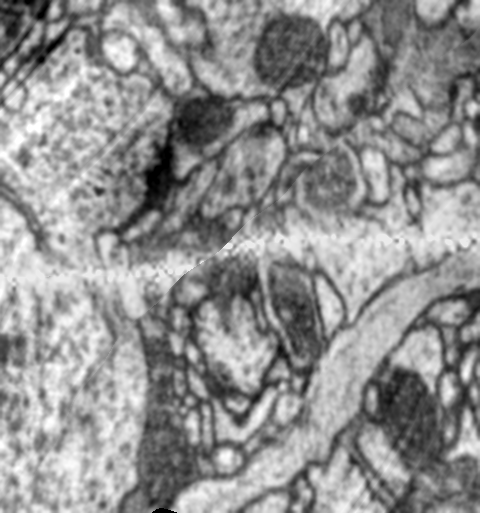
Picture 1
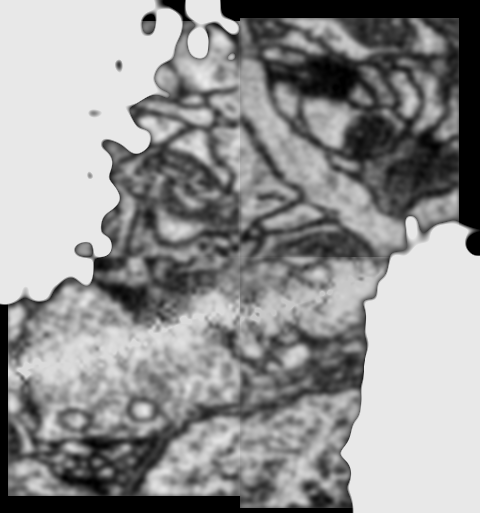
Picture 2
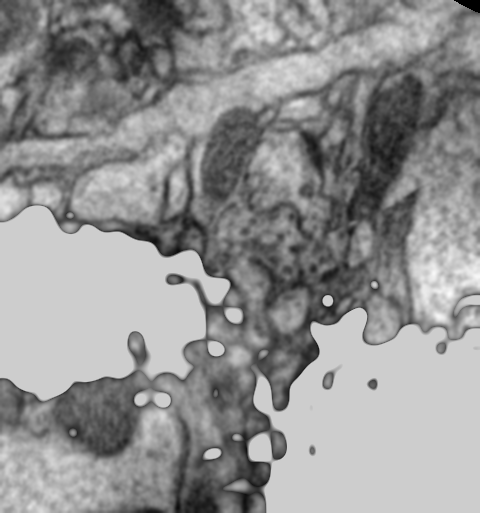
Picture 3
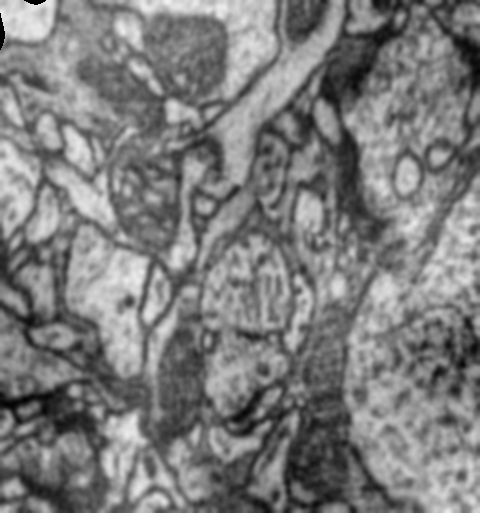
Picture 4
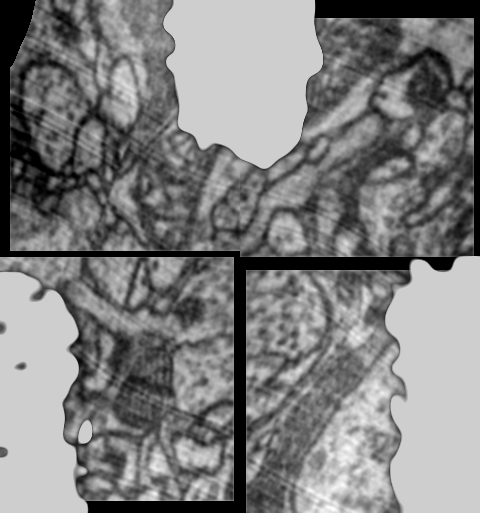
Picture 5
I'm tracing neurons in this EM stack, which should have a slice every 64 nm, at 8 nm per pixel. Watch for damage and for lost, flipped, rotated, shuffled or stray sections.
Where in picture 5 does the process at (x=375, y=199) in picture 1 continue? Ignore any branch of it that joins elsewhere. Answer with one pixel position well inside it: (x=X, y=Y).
(x=121, y=106)

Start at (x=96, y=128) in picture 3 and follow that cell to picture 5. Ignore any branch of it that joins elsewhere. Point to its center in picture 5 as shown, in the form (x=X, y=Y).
(x=275, y=307)

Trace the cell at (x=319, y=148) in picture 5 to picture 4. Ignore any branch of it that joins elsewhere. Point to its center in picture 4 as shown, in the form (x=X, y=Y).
(x=325, y=117)

